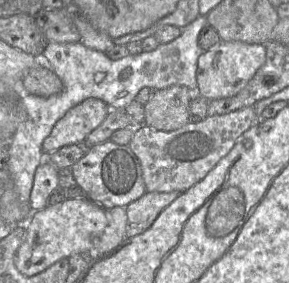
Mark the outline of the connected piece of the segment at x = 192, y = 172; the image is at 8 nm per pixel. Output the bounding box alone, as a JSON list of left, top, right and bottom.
[128,106,257,192]

